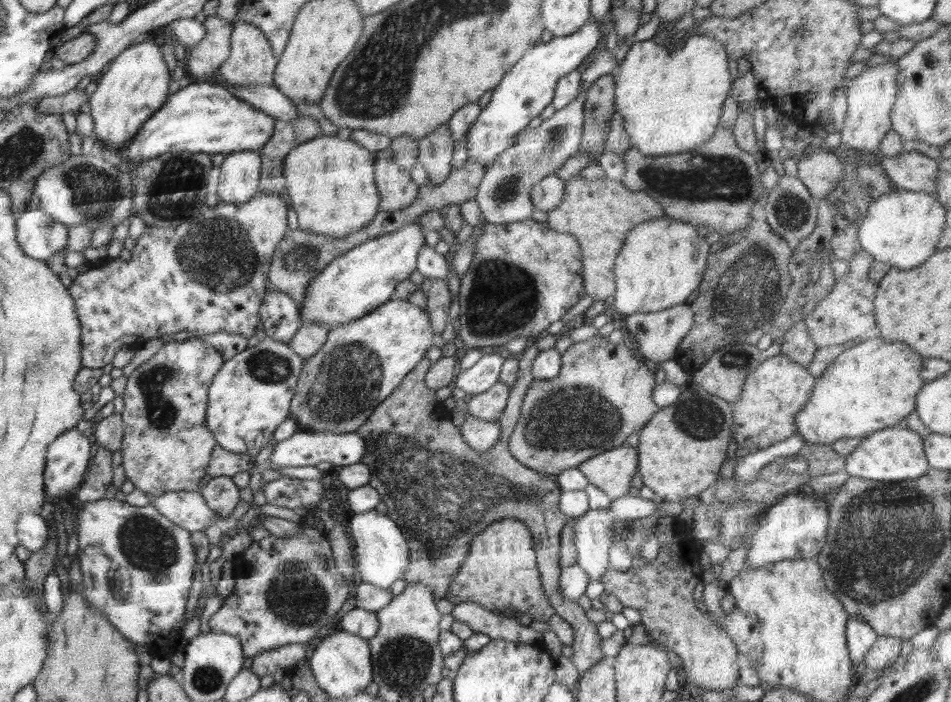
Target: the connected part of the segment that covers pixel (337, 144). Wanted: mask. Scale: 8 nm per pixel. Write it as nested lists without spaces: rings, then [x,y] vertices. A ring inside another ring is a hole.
[[[319,136],[293,148],[285,158],[287,201],[296,211],[299,228],[328,237],[343,237],[366,226],[379,212],[375,183],[376,153],[352,139]]]

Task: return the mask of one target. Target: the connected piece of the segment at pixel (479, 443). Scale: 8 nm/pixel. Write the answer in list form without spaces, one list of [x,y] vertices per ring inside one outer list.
[[[467,414],[459,426],[462,438],[477,453],[486,452],[500,438],[500,425],[496,421],[485,421]]]

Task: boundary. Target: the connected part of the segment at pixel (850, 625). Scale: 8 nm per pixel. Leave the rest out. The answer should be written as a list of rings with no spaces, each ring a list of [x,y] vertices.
[[[851,617],[847,621],[845,635],[850,658],[861,667],[863,658],[879,635],[867,622]]]

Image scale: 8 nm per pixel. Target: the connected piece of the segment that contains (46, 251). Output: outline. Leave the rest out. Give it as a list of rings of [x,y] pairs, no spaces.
[[[34,204],[18,218],[18,241],[32,258],[49,261],[56,252],[67,252],[68,225],[56,222]]]

